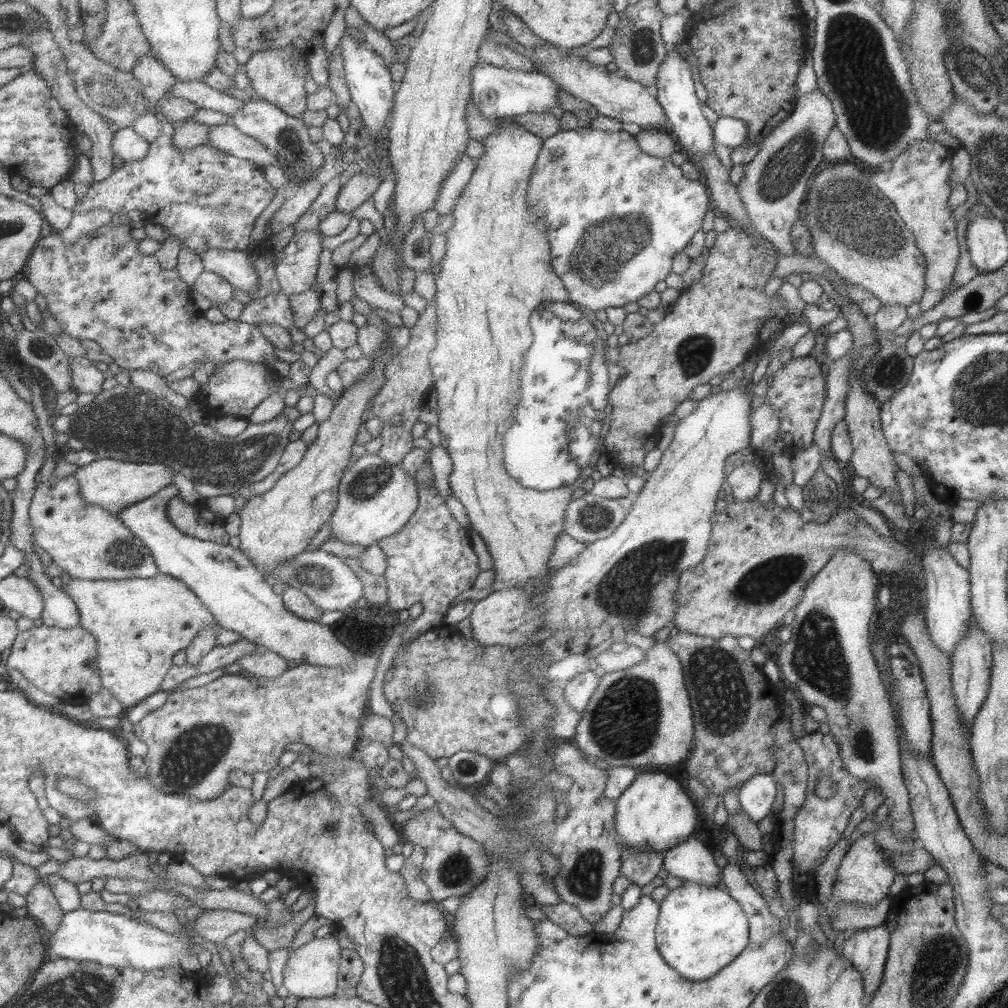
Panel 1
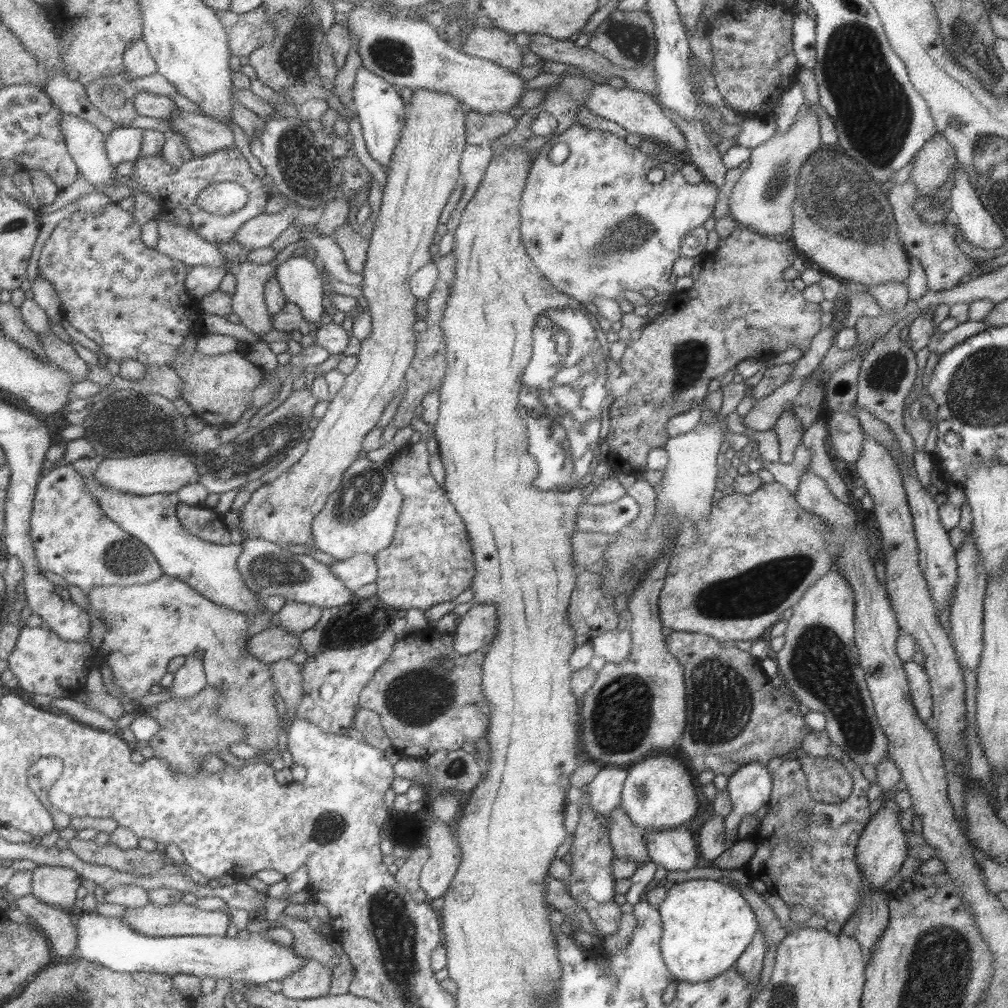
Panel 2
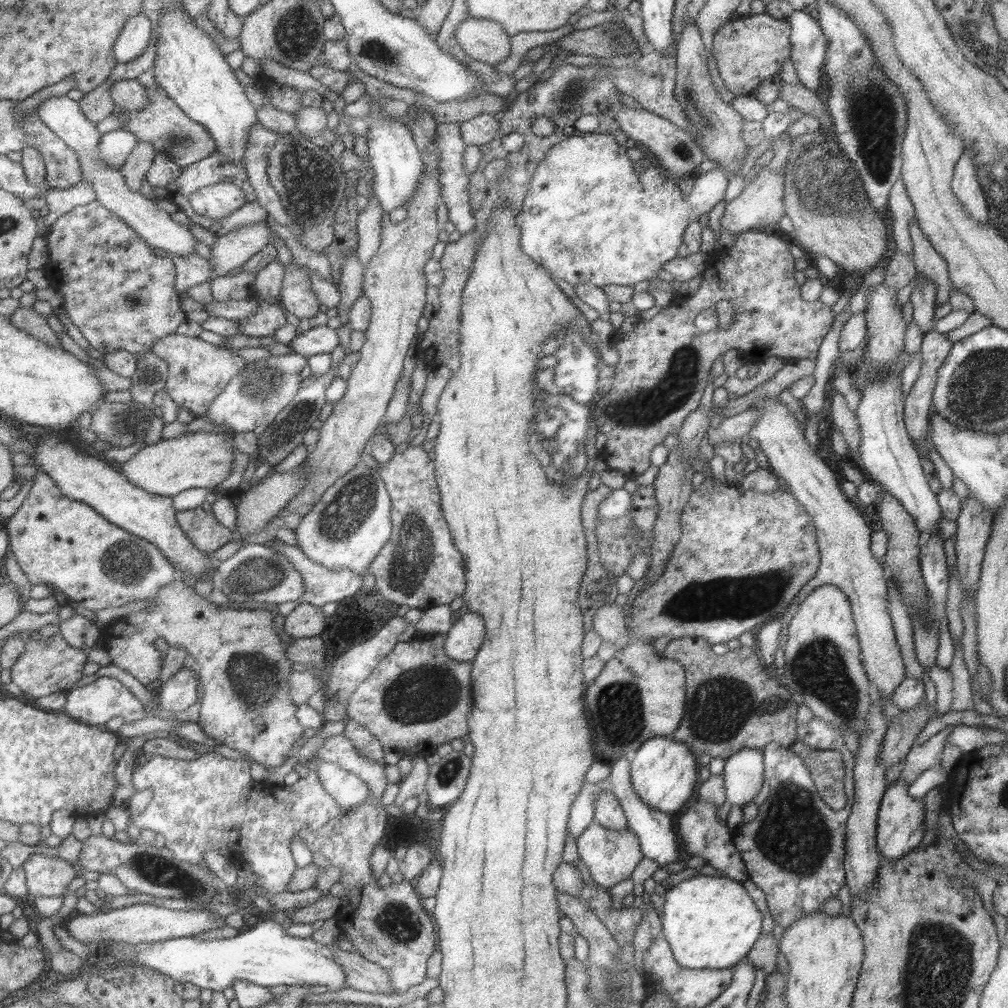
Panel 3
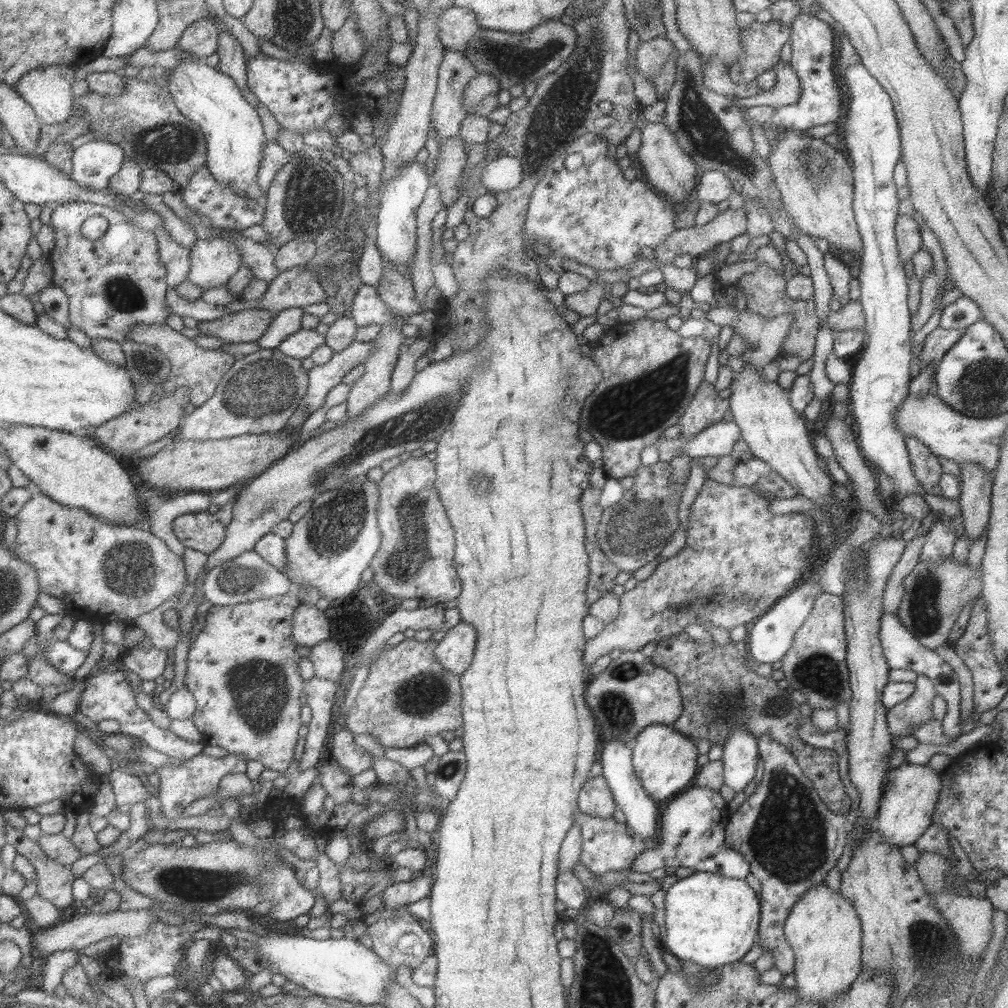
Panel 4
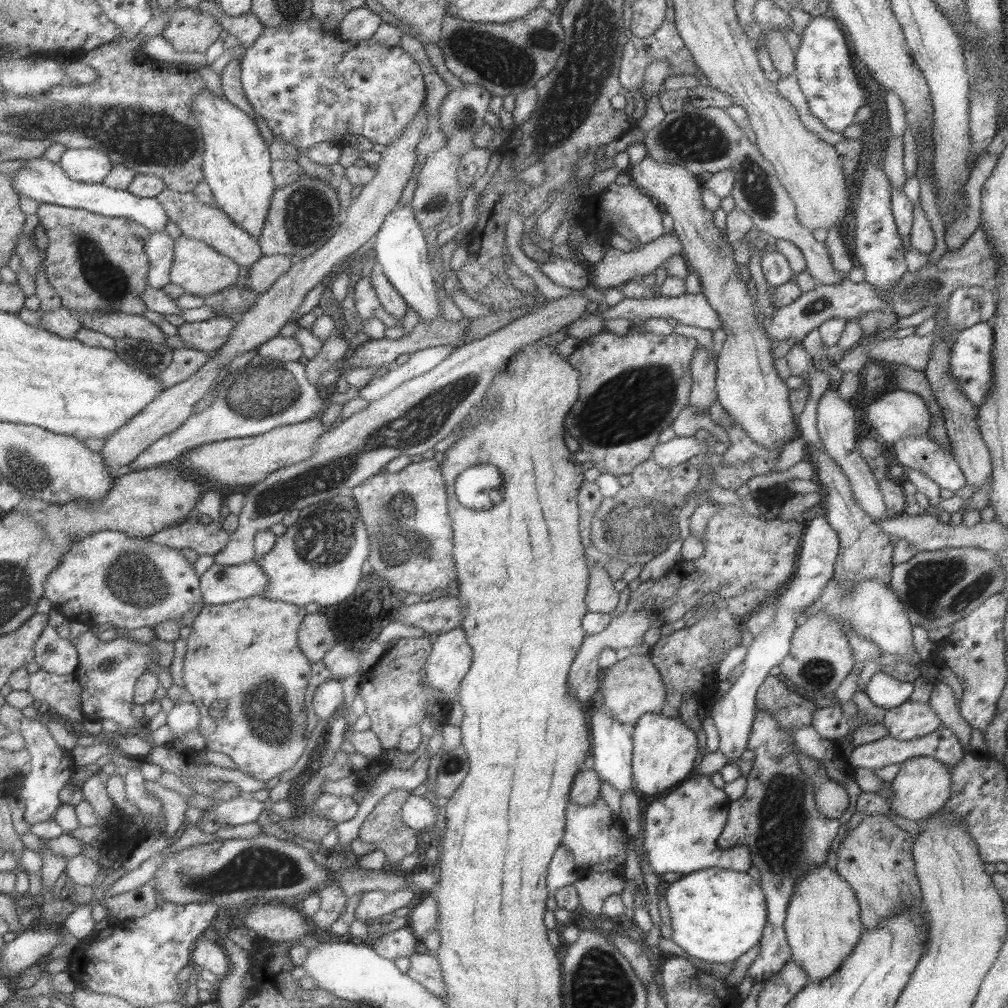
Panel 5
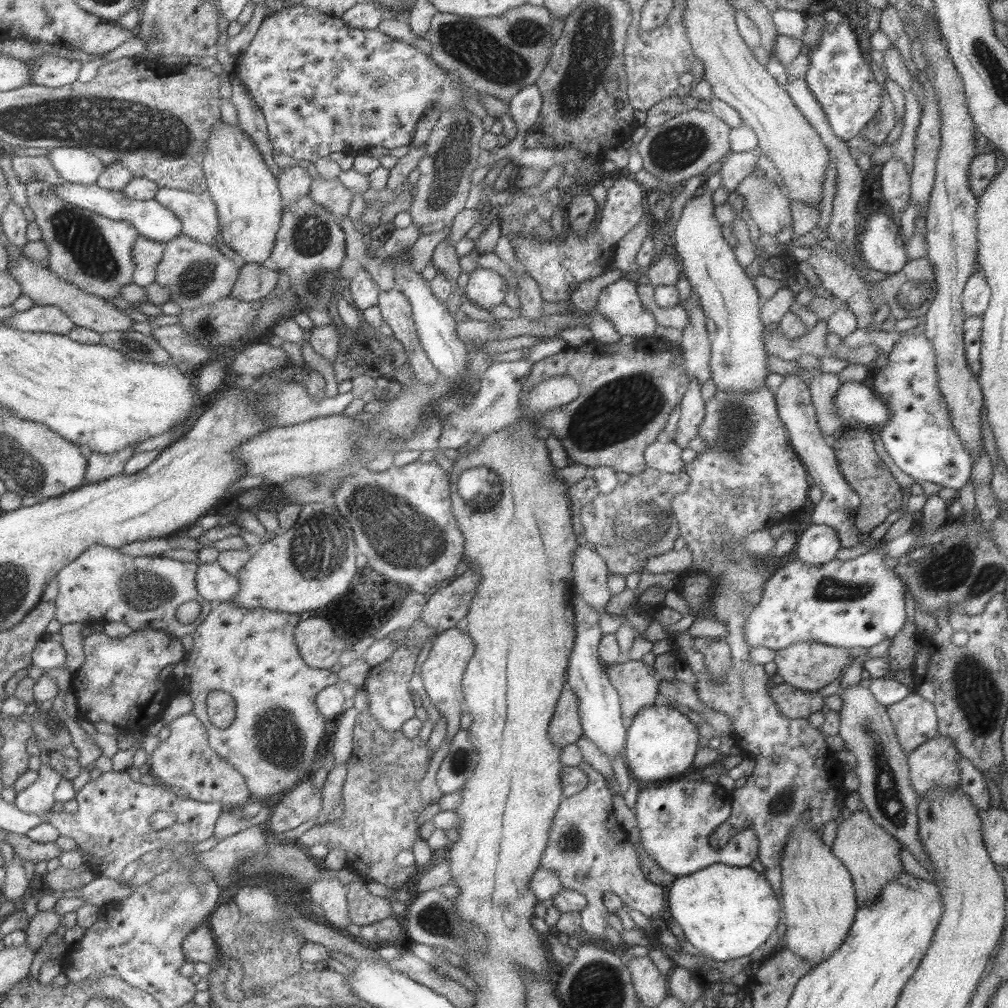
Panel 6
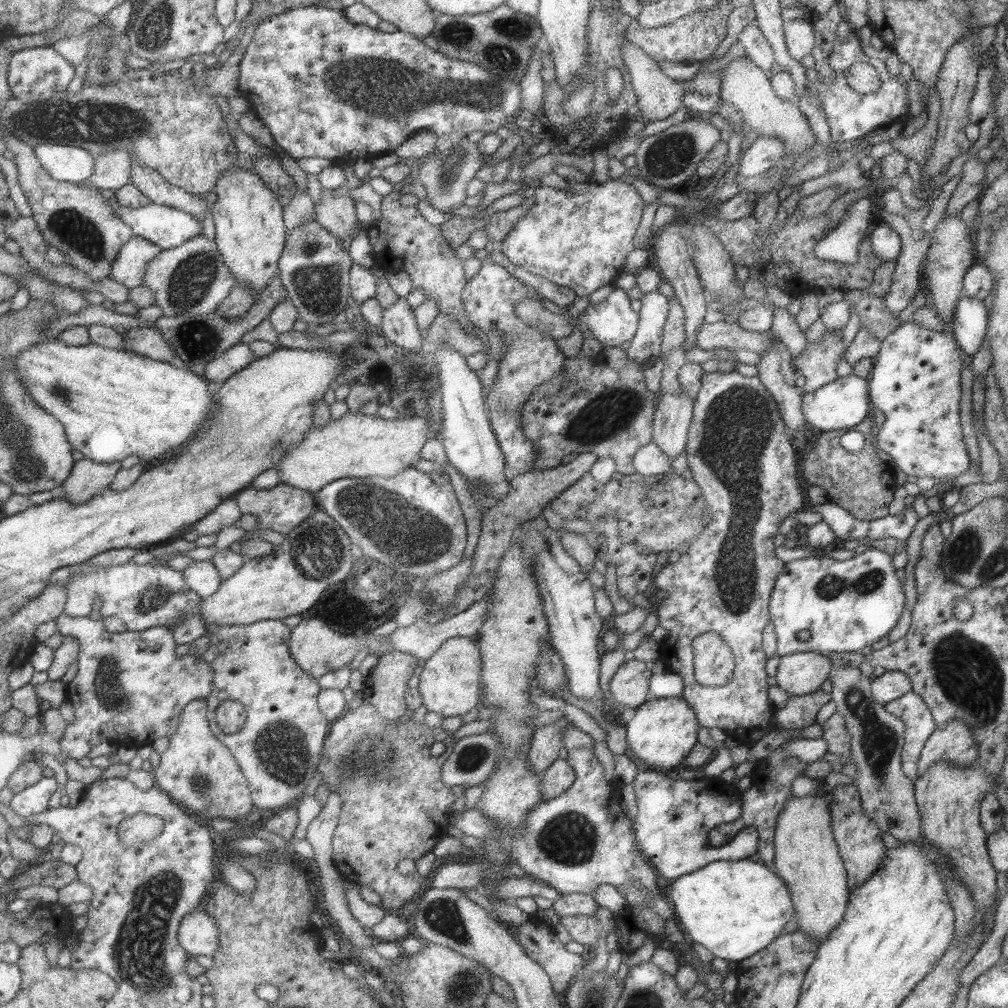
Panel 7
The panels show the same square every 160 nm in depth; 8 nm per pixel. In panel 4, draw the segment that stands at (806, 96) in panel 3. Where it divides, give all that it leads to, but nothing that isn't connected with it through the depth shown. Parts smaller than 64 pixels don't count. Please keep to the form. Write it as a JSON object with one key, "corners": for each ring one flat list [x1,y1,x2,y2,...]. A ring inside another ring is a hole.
{"corners":[[781,60,774,69,776,70,776,81,770,90,747,98,732,96,730,101,733,105,737,108,765,105,777,109,793,104,799,96,800,89,796,72,791,68,789,62,786,63]]}

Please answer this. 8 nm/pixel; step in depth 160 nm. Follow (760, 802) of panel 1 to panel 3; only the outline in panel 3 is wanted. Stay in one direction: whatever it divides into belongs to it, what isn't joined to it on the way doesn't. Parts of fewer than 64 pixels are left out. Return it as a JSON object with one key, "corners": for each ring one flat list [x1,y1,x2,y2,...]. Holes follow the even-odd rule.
{"corners":[[741,748,724,760,722,777,725,796,731,806,743,807,751,802,764,781,762,750]]}

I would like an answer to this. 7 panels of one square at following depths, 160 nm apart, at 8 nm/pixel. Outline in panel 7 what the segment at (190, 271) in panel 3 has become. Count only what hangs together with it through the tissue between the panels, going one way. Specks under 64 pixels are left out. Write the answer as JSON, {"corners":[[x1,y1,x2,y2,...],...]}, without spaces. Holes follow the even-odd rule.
{"corners":[[135,236,127,242,113,266,111,278,129,288,143,285,149,262,154,261,161,248,156,243,148,242,141,236]]}

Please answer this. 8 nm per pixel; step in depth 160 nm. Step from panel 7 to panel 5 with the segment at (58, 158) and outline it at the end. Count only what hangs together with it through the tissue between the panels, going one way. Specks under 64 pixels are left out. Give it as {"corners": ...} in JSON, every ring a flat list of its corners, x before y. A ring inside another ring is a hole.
{"corners":[[93,148,66,149,59,162,72,179,92,184,103,184,114,167,108,154]]}

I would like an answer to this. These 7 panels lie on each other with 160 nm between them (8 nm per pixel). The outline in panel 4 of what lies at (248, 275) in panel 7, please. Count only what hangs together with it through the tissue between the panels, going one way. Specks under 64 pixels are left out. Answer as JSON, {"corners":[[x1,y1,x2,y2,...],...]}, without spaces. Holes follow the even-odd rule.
{"corners":[[188,51,182,52,182,64,169,70,168,89,179,112,200,126,207,143,204,165,211,176,225,187,233,188,239,197,262,200,265,193,257,186,257,171,266,145,266,138,257,111,241,95,238,86,215,67,206,66,203,59]]}

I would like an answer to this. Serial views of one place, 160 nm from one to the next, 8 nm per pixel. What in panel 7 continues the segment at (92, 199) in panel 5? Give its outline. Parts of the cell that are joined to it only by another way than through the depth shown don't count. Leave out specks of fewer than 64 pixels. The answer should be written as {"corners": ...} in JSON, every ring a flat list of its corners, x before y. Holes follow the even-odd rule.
{"corners":[[117,197,107,200,117,216,129,224,137,236,156,243,161,250,173,249,181,243,201,235,202,224,191,214,177,210,176,207,147,204,145,207,131,209,123,207]]}

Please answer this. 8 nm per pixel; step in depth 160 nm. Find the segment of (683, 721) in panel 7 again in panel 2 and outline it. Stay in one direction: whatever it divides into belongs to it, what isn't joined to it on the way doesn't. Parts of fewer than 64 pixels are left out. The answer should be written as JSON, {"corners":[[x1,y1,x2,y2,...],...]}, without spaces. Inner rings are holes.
{"corners":[[671,752,649,753,627,770,620,794,620,808,643,829,670,829,688,823,697,814,697,794,691,773]]}

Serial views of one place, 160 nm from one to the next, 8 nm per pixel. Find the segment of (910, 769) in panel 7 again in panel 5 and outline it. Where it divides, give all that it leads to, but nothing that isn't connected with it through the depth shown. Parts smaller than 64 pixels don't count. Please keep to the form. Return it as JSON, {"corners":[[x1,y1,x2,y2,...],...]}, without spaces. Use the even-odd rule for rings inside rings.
{"corners":[[906,701,893,709,885,709,880,723,887,729,888,737,899,741,923,738,941,726,929,702,917,704]]}

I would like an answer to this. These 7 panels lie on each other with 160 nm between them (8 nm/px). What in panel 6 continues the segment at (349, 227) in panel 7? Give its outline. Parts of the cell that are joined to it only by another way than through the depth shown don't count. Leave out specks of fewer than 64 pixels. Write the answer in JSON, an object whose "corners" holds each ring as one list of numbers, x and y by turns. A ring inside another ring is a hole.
{"corners":[[319,177,310,180,309,197,313,203,327,209,335,218,347,217,353,193,343,187,337,179,323,181]]}

